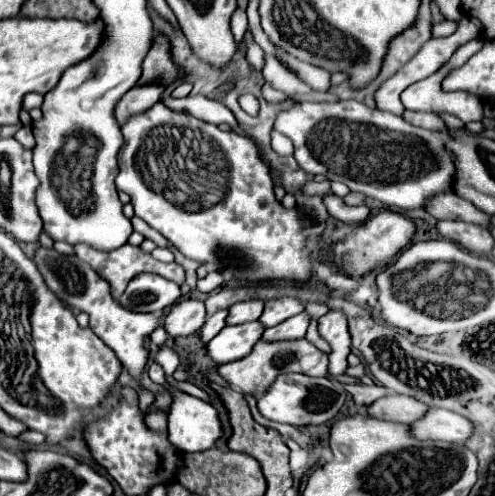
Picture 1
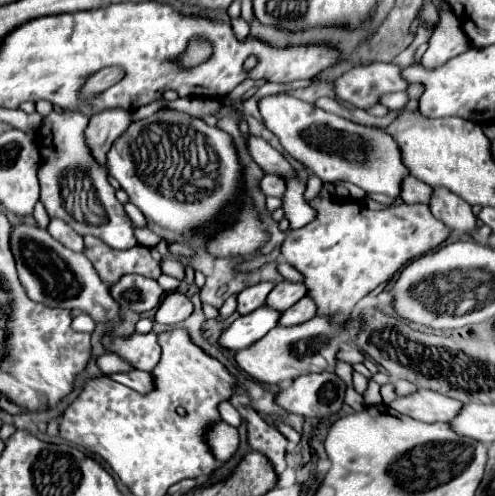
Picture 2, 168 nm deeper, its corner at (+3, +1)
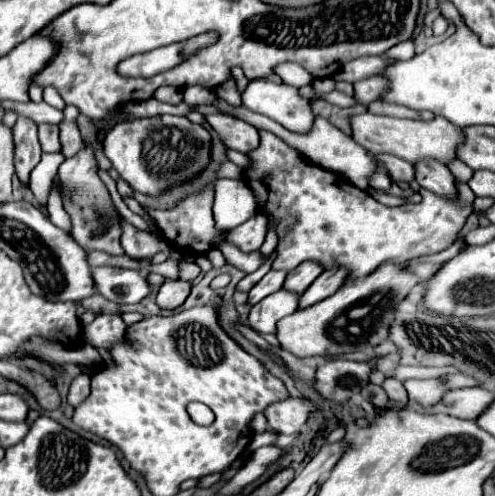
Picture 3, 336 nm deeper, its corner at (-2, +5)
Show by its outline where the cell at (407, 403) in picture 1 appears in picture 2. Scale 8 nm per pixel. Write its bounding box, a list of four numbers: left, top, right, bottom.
[387,390,463,422]

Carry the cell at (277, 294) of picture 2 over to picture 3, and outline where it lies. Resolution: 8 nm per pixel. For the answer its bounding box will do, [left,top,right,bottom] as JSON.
[284,262,324,294]

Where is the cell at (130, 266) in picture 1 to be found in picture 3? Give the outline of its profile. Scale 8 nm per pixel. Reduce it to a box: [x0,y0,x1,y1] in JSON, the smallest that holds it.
[58,146,124,254]

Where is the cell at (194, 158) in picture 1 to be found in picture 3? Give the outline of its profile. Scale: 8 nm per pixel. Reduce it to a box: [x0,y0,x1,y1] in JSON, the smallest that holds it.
[102,116,210,194]

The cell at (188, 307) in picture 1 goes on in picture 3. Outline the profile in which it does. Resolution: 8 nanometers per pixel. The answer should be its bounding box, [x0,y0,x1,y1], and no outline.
[156,280,190,310]

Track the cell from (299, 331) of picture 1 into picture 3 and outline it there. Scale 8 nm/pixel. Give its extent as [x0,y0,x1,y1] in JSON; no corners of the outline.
[300,266,348,308]

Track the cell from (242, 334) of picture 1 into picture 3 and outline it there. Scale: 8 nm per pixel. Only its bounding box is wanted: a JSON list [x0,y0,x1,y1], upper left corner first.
[248,288,300,334]

